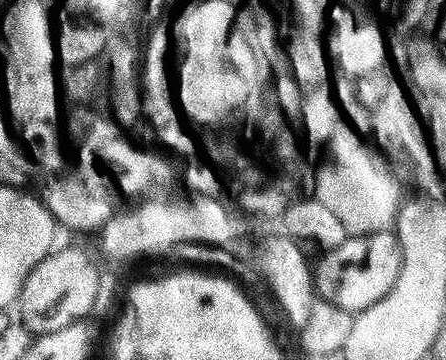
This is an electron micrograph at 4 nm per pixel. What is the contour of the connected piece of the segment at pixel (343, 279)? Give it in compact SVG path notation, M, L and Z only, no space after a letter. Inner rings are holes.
M387 229L360 235L337 248L339 255L339 299L348 310L361 313L381 301L404 278L403 247L399 239Z

